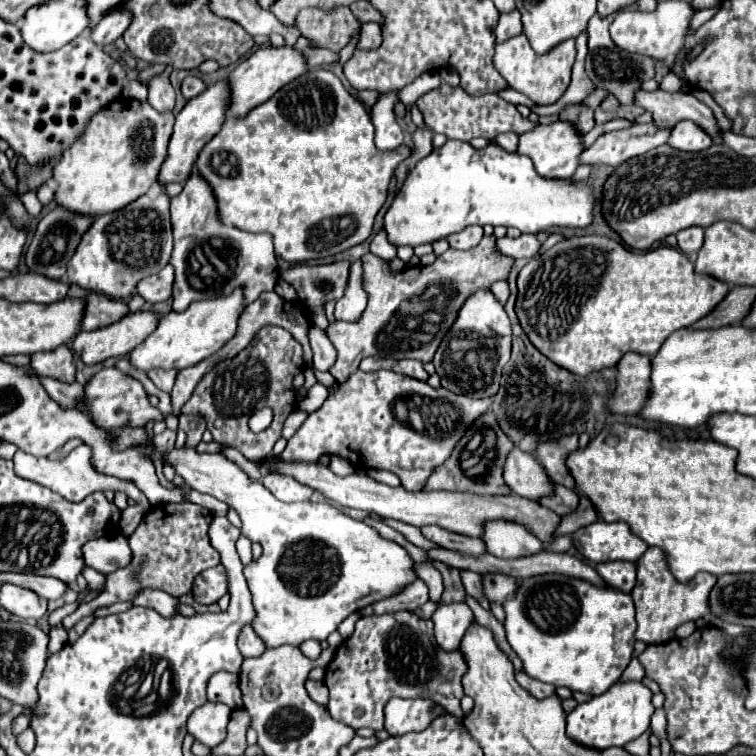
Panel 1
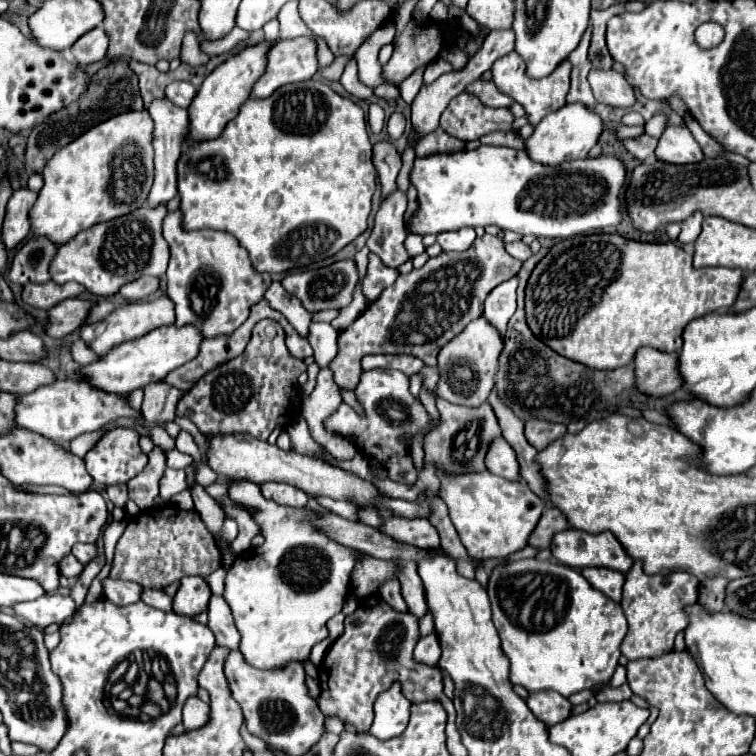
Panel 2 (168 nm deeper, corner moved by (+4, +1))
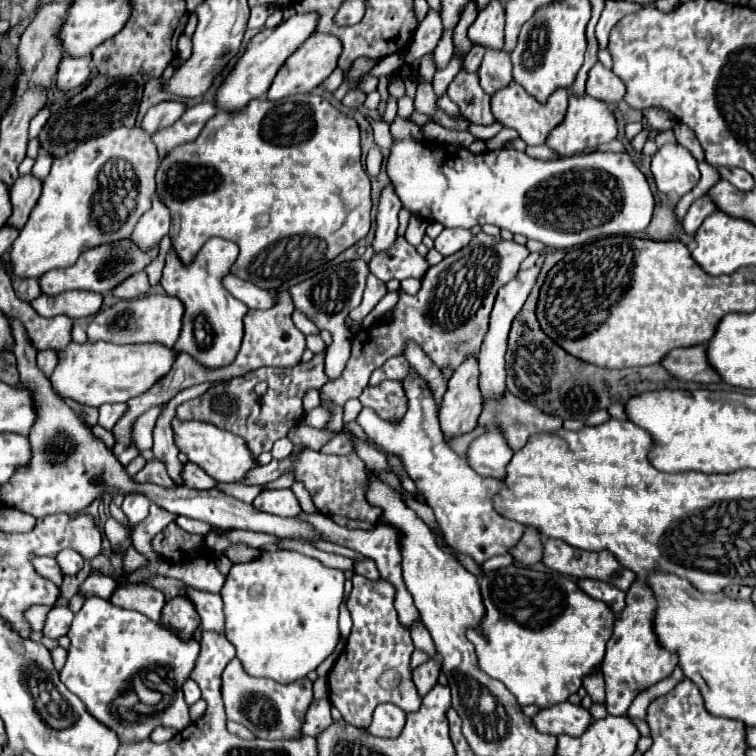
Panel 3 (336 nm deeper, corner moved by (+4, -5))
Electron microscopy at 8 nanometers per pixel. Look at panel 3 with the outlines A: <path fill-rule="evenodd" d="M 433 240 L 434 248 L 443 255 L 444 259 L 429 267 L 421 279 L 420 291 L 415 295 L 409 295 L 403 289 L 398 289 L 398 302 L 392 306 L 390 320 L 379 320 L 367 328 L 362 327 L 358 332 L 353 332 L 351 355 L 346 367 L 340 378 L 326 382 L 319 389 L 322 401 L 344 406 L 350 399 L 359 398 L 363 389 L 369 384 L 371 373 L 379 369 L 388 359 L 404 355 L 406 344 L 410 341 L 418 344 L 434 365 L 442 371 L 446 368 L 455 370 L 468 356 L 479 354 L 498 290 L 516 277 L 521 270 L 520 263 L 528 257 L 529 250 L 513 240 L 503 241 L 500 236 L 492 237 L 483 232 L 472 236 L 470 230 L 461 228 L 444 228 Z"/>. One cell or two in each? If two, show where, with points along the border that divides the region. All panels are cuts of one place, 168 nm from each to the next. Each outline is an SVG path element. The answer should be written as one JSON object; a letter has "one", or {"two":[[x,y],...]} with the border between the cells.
{"A":{"two":[[472,236],[462,248],[444,258]]}}

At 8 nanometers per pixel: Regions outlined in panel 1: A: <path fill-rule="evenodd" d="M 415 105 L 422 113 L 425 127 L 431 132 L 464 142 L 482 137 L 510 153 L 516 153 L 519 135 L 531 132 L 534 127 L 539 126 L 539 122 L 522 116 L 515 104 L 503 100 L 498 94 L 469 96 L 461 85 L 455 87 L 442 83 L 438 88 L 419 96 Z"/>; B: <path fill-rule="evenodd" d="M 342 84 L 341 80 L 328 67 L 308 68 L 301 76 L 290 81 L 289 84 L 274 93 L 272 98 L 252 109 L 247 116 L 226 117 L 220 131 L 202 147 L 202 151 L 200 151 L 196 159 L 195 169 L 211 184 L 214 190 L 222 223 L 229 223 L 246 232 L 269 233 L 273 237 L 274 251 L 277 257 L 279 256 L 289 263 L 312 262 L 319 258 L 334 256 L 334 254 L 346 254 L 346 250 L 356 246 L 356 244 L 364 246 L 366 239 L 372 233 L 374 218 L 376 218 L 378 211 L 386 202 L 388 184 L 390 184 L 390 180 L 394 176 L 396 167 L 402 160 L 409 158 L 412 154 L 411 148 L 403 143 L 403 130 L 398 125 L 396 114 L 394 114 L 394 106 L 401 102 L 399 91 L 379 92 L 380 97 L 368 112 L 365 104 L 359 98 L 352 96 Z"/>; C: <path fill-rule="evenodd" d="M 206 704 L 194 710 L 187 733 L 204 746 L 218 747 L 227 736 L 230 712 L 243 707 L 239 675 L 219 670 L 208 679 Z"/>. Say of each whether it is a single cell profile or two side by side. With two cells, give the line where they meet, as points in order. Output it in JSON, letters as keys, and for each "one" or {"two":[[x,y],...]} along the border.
{"A":{"two":[[518,135],[513,131],[504,131],[498,133],[492,140]]},"B":{"two":[[369,112],[371,124],[374,128],[374,144],[379,150],[393,149],[403,143]]},"C":{"two":[[208,701],[221,701],[231,710]]}}

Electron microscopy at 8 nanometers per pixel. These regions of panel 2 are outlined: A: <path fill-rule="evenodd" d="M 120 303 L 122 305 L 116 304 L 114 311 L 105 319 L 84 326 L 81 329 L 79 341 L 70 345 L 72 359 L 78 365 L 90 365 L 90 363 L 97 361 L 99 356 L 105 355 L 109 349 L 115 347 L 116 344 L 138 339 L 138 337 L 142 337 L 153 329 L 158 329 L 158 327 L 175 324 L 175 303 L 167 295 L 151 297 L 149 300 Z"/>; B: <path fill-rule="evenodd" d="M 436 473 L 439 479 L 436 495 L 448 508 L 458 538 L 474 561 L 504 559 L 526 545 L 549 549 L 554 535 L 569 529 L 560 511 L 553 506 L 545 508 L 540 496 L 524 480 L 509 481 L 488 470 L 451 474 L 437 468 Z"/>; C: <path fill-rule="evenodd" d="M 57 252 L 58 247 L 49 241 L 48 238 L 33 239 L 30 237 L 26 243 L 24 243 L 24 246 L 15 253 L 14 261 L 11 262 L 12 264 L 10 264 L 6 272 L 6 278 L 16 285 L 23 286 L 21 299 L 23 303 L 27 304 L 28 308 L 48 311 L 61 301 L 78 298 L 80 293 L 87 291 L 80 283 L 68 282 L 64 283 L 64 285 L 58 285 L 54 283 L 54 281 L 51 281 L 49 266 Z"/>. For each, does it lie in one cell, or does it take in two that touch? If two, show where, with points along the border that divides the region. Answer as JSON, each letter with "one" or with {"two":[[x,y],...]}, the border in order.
{"A":{"two":[[79,339],[89,347],[99,355]]},"B":{"two":[[544,507],[527,539],[528,544]]},"C":{"two":[[50,281],[42,283],[28,282],[23,286]]}}

